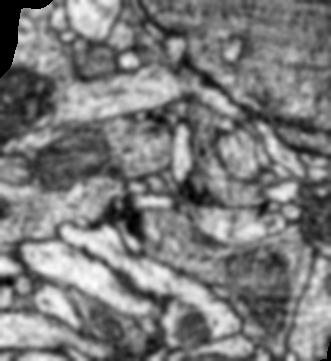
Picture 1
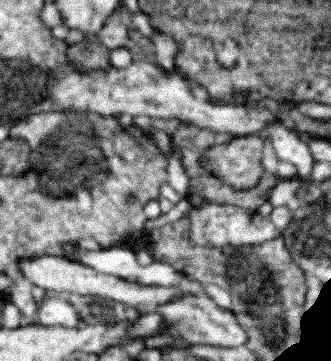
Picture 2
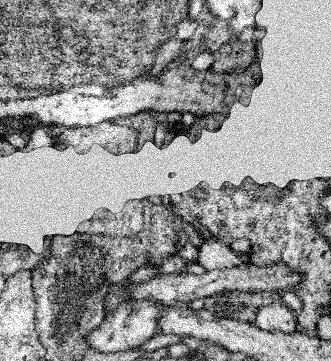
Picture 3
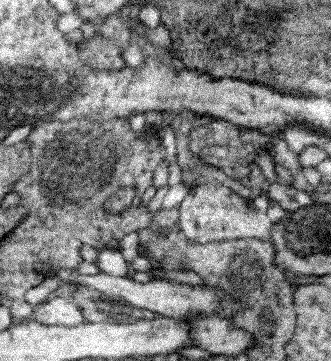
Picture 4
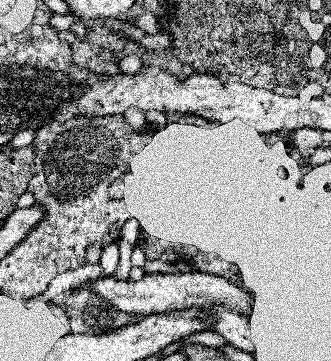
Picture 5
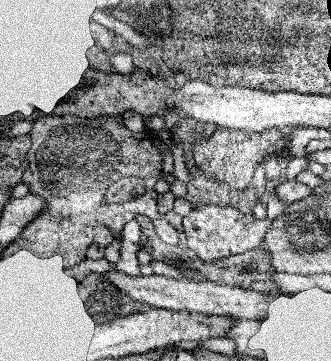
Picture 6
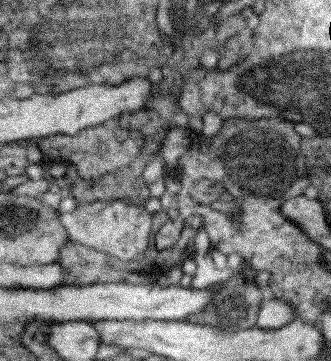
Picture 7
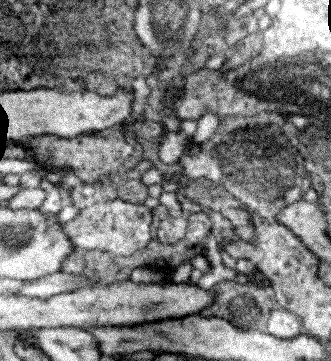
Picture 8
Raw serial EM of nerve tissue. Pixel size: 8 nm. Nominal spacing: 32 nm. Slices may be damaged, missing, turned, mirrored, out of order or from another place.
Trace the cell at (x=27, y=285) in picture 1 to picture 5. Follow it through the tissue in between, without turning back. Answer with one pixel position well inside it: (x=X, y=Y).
(x=78, y=160)

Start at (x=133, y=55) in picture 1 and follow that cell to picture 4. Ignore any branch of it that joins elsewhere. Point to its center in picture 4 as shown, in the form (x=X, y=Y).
(x=133, y=56)

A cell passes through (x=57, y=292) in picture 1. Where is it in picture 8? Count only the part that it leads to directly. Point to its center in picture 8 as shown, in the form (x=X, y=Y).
(x=282, y=323)

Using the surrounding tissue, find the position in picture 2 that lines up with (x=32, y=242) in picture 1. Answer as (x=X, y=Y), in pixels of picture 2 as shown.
(x=27, y=256)

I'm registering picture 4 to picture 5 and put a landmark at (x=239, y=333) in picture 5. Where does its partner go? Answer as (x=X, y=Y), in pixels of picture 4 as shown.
(x=234, y=343)

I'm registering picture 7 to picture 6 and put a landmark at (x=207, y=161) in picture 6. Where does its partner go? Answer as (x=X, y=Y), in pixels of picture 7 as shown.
(x=125, y=152)

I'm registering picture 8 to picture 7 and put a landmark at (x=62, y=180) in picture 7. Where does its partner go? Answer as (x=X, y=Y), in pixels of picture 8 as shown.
(x=60, y=186)

